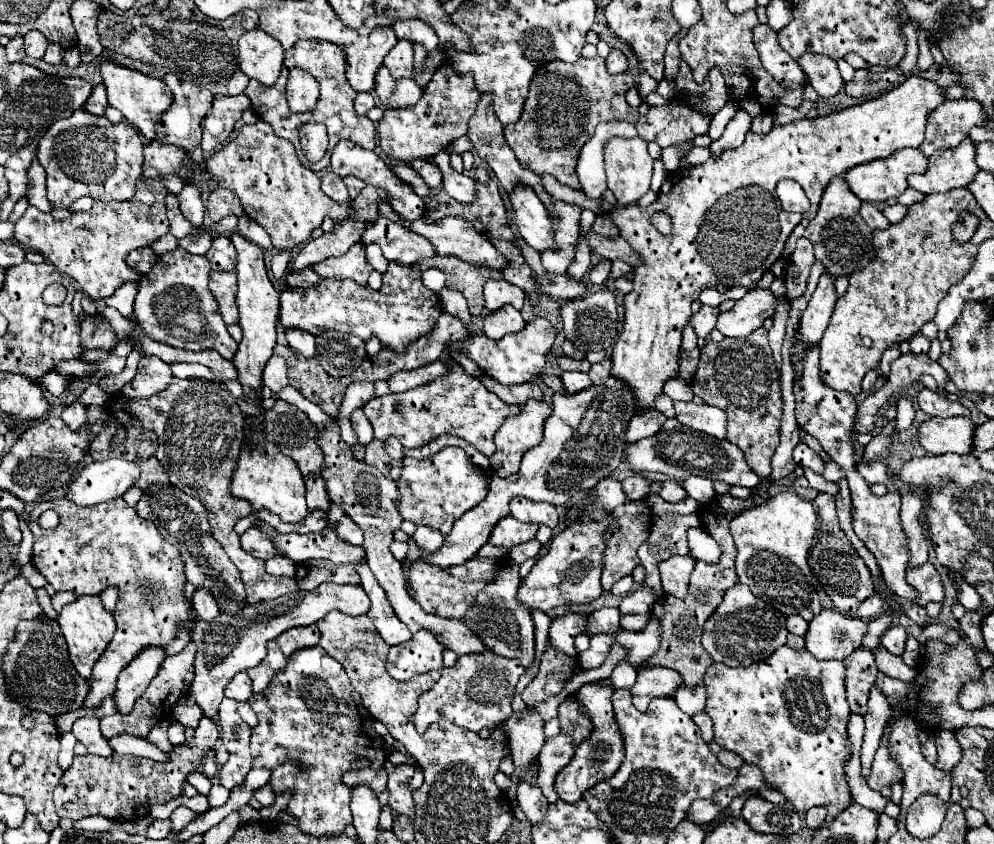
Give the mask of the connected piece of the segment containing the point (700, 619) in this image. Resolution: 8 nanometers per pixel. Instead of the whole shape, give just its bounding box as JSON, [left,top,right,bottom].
[647,501,739,685]

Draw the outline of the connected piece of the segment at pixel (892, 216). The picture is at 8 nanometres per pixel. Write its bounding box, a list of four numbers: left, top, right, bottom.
[883,205,907,223]

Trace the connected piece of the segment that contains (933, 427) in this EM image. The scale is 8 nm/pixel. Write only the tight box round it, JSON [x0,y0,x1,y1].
[919,417,975,455]

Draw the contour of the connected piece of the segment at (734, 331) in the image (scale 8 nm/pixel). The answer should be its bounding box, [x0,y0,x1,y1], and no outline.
[717,287,777,337]

